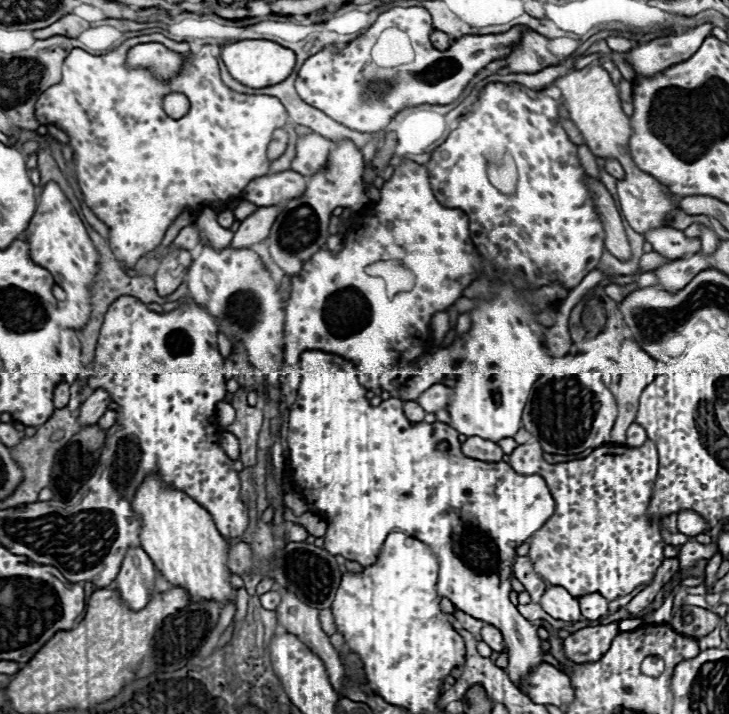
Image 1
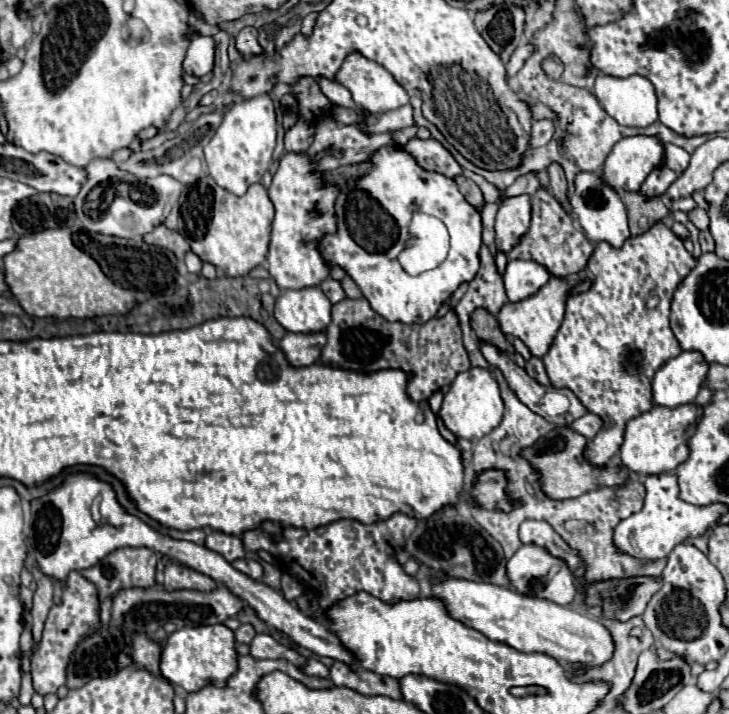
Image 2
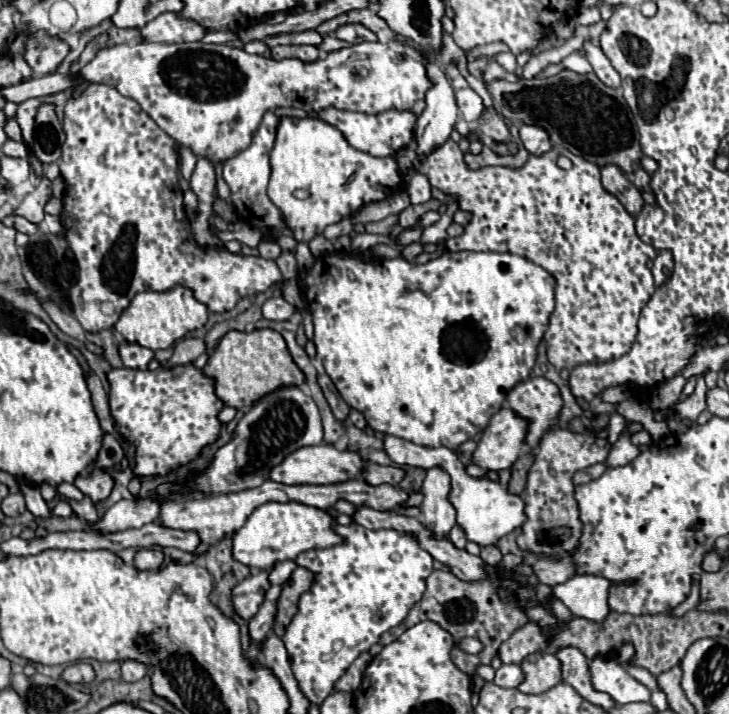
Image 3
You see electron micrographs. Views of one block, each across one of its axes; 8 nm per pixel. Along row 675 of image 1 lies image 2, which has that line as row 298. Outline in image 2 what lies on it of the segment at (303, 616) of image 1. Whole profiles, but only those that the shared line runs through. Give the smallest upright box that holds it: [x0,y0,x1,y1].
[320,278,346,304]

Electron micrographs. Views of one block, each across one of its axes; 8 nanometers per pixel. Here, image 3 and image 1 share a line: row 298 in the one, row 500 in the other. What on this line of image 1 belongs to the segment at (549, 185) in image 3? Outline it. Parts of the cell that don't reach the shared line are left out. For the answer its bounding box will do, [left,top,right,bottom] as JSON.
[510,440,664,600]

